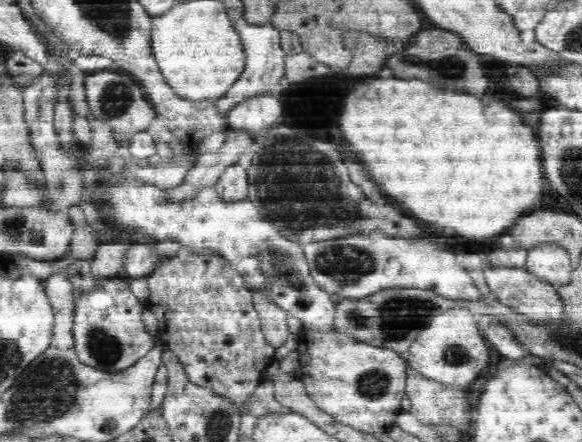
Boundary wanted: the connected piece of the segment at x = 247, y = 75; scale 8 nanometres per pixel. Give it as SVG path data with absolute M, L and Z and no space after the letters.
M242 19L235 22L236 29L240 31L241 37L245 45L245 51L248 54L247 66L245 66L244 73L241 74L239 80L233 84L233 88L229 90L229 94L225 94L217 100L217 105L227 115L228 110L240 100L249 98L257 92L262 93L267 89L273 90L277 88L278 80L284 74L284 56L280 46L280 31L277 30L271 23L261 25L251 25L243 22Z

